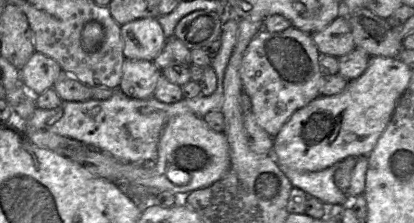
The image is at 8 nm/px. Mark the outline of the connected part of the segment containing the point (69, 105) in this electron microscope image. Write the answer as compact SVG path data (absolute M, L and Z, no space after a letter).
M233 18L223 25L221 50L210 63L217 75L217 88L210 96L200 95L192 99L183 98L176 103L165 103L154 96L136 99L126 95L120 89L116 89L108 99L91 98L86 101L62 101L57 108L50 110L37 107L31 118L25 120L30 126L37 129L82 141L119 160L129 163L139 163L143 160L156 161L159 139L170 119L187 113L203 118L210 111L221 111L224 103L225 71L237 43L238 29L239 21Z

